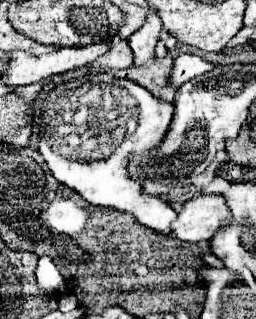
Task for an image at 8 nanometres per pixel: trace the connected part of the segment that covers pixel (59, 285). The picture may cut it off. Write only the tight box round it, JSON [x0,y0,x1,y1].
[35,256,65,294]

